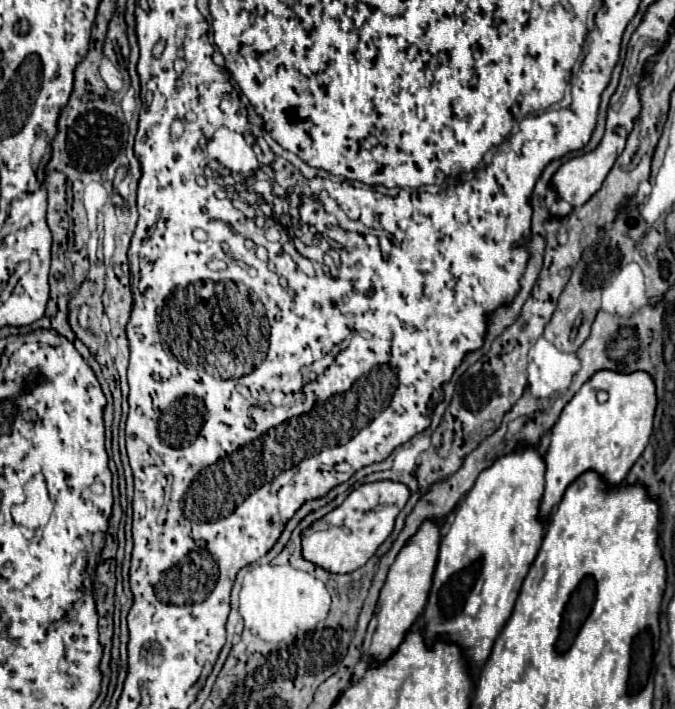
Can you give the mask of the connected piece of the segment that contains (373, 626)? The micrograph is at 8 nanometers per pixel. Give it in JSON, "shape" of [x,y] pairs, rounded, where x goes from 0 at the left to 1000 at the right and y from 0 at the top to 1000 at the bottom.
{"shape":[[[628,733],[619,745],[619,750],[604,759],[599,773],[590,779],[584,795],[578,798],[572,824],[563,835],[557,863],[548,874],[542,903],[539,903],[539,920],[554,928],[575,928],[590,914],[590,906],[596,906],[596,894],[607,889],[607,883],[619,874],[622,863],[631,855],[631,843],[640,827],[643,801],[649,793],[649,773],[652,773],[652,742],[640,733]]]}

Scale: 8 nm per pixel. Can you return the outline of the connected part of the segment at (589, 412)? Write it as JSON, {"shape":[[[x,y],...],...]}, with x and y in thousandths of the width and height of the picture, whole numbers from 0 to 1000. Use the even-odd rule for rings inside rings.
{"shape":[[[886,522],[853,556],[850,561],[836,573],[827,595],[818,604],[818,621],[815,629],[809,635],[809,691],[803,700],[803,714],[800,714],[800,728],[812,731],[812,725],[818,722],[818,717],[833,705],[833,697],[839,691],[839,685],[844,680],[850,680],[850,674],[856,674],[856,669],[874,663],[886,663],[886,669],[892,669],[892,674],[898,674],[898,680],[904,680],[907,685],[916,685],[924,671],[933,666],[933,660],[939,657],[939,652],[945,649],[945,643],[951,640],[954,629],[960,626],[960,618],[966,612],[966,595],[969,595],[969,584],[972,584],[972,542],[969,533],[960,525],[913,525],[913,522]],[[889,550],[901,553],[901,564],[898,567],[886,567],[883,556]]]}

